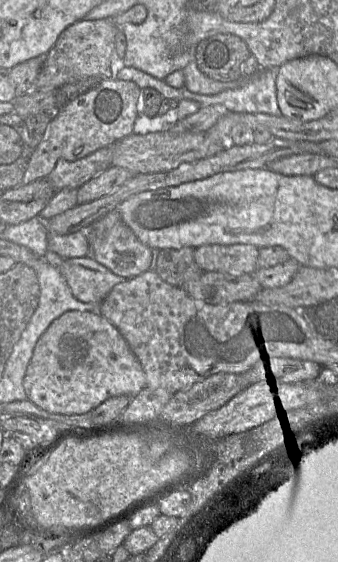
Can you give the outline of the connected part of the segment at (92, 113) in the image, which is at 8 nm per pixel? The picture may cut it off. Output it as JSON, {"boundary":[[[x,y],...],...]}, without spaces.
{"boundary":[[[102,80],[94,88],[70,101],[49,122],[46,137],[33,150],[21,184],[46,178],[59,160],[76,161],[95,151],[115,145],[134,133],[139,117],[137,103],[141,88],[132,81]]]}

